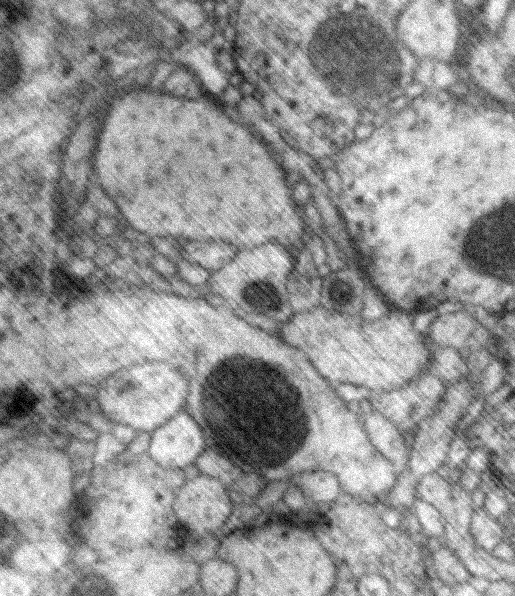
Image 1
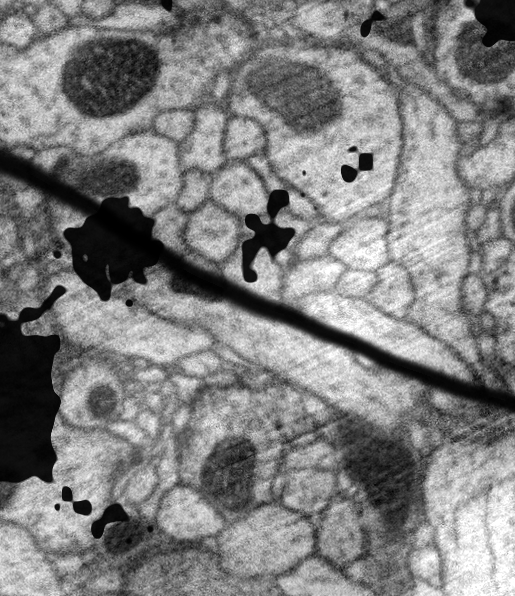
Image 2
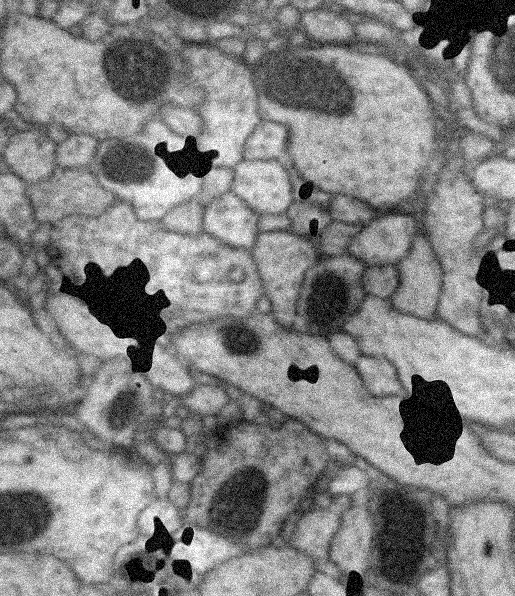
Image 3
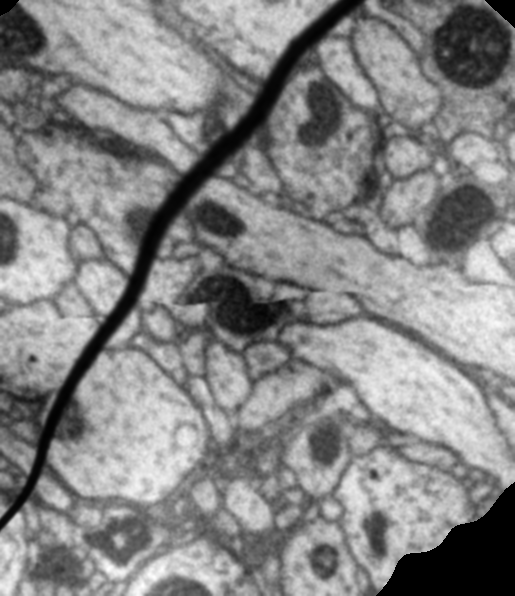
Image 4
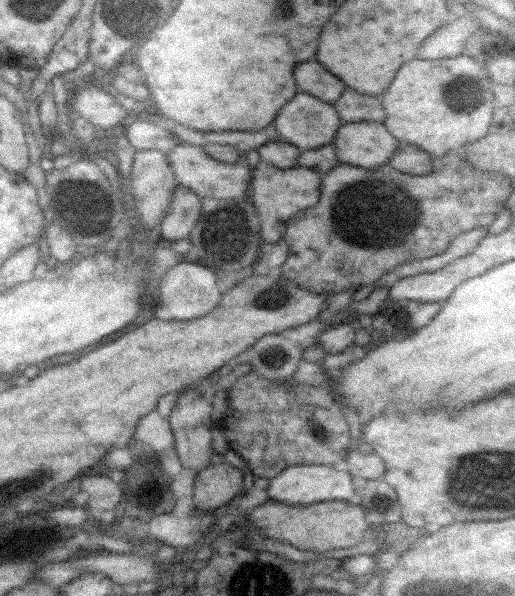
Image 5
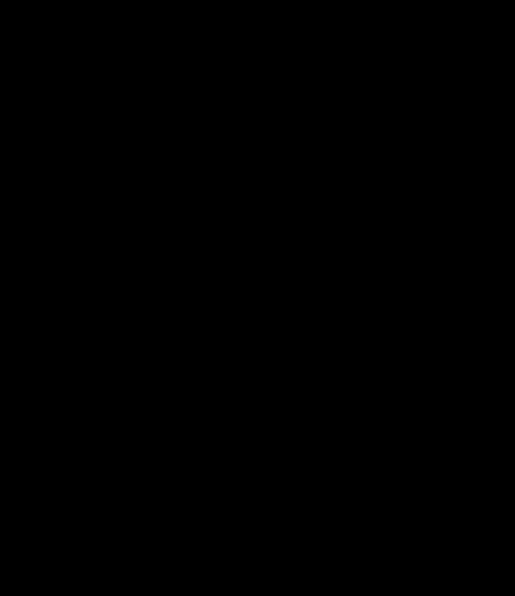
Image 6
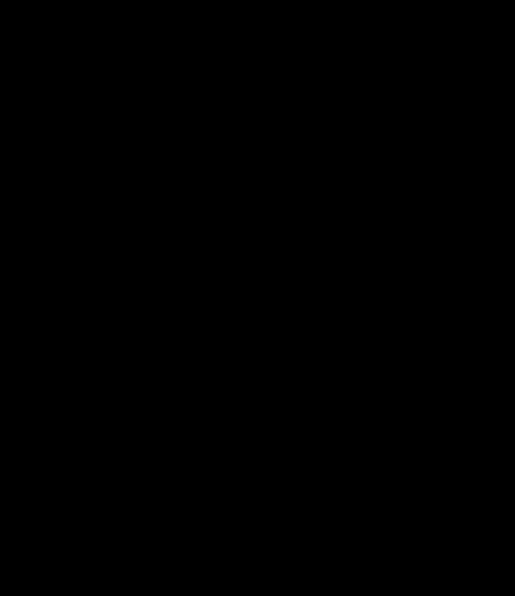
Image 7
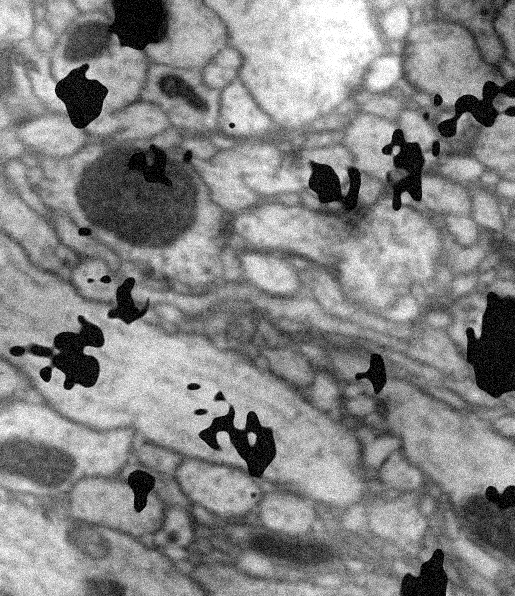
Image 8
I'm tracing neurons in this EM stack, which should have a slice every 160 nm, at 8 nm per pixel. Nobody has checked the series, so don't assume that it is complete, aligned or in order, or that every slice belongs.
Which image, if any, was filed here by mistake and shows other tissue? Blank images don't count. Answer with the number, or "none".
1

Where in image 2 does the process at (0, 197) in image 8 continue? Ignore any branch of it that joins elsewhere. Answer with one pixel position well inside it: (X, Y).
(84, 315)

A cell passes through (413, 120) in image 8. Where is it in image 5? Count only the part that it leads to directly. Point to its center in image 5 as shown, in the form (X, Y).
(98, 106)

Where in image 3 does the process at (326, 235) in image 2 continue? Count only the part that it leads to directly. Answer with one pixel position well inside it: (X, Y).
(334, 240)

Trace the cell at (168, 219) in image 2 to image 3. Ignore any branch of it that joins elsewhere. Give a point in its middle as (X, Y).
(187, 219)

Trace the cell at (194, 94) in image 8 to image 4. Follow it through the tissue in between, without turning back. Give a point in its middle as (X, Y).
(75, 309)

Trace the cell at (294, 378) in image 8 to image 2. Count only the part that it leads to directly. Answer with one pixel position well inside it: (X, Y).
(340, 538)

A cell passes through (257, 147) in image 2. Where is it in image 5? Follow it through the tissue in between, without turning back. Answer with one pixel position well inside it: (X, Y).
(311, 77)

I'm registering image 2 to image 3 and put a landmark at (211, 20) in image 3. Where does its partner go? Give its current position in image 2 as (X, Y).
(180, 11)

